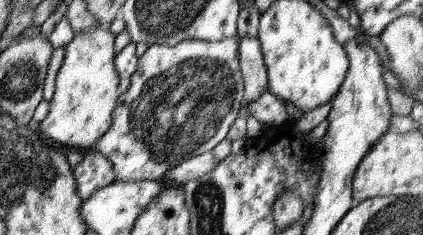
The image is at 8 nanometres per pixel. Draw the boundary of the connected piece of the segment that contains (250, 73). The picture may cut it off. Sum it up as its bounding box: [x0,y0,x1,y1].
[238,38,268,106]

